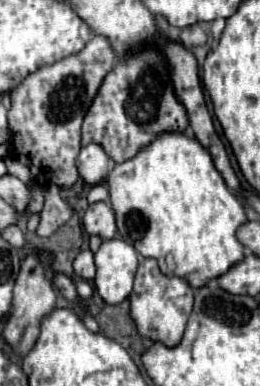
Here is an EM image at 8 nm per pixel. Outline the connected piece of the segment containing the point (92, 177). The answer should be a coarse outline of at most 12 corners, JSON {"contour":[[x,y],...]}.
{"contour":[[98,144],[78,154],[78,172],[88,184],[108,174],[108,154]]}

